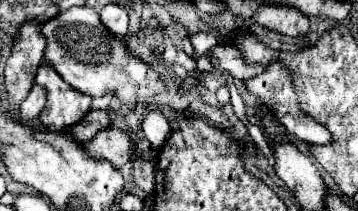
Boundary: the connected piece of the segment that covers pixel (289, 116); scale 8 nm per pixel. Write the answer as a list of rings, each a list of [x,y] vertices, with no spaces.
[[[272,62],[268,66],[268,70],[256,78],[250,78],[246,82],[246,86],[254,92],[254,96],[270,106],[274,110],[274,114],[278,116],[278,120],[284,124],[284,128],[296,136],[298,140],[302,142],[308,142],[312,146],[320,144],[320,146],[326,146],[330,140],[332,140],[332,134],[328,134],[328,130],[324,126],[320,126],[318,122],[314,122],[312,118],[308,118],[308,114],[304,114],[304,110],[300,110],[300,104],[298,104],[298,94],[296,94],[296,84],[294,84],[294,78],[292,78],[292,70],[288,70],[286,66],[280,66],[280,62]]]

